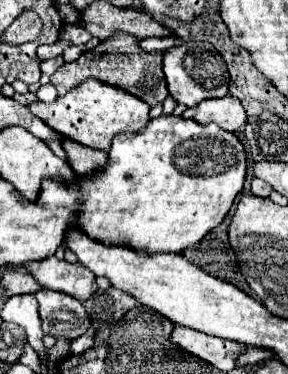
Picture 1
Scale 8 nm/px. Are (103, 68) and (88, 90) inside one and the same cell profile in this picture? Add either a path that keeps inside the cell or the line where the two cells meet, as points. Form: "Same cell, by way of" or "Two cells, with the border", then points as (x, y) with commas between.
Two cells, with the border (58, 96), (65, 96), (73, 87), (80, 85), (85, 79), (93, 78), (131, 93), (131, 95), (138, 97), (141, 101), (145, 101), (152, 108)

